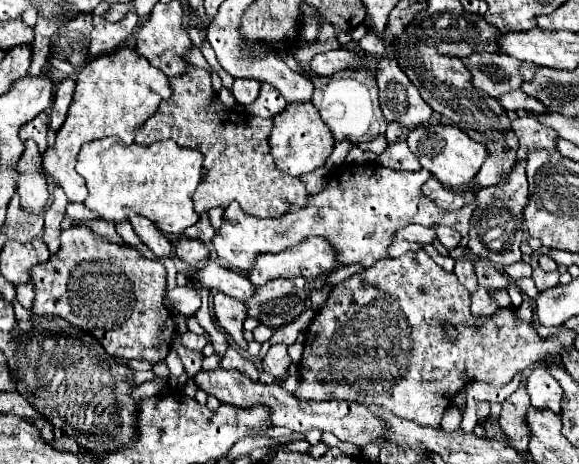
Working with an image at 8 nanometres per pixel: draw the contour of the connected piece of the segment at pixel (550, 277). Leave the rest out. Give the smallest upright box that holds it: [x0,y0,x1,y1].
[533,269,559,293]

